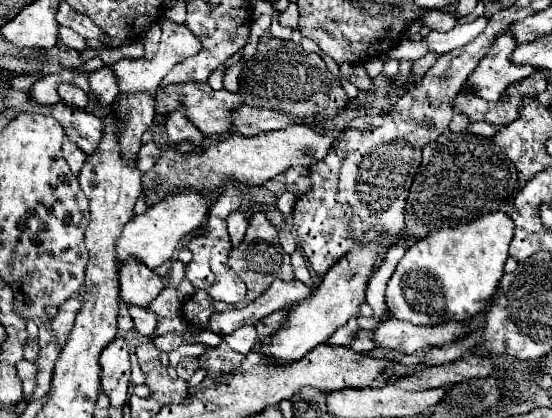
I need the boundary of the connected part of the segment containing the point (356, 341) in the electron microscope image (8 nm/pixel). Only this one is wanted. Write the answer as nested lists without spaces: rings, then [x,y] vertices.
[[[357,331],[357,335],[353,337],[351,345],[349,345],[353,351],[361,353],[361,351],[371,351],[373,347],[377,347],[373,341],[371,341],[371,333],[369,331]]]

